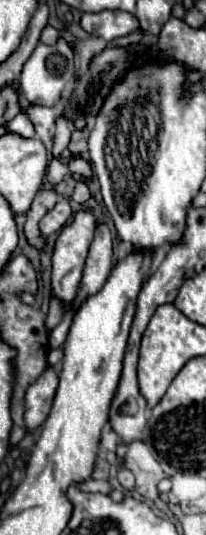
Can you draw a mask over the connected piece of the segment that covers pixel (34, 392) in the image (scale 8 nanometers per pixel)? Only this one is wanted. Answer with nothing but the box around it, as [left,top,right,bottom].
[25,368,57,432]

